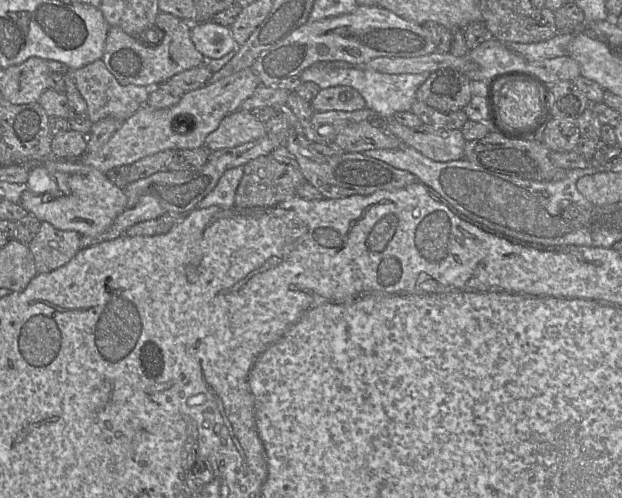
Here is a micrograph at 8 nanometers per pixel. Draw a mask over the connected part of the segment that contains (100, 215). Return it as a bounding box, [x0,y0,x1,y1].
[20,156,127,236]

